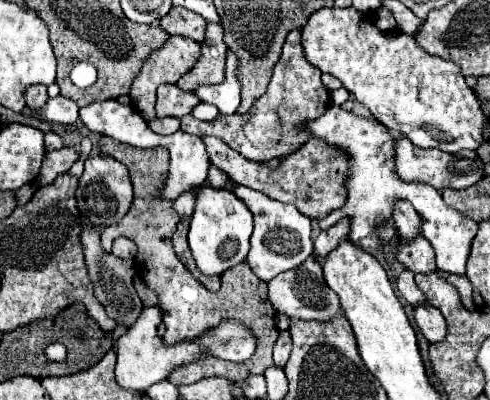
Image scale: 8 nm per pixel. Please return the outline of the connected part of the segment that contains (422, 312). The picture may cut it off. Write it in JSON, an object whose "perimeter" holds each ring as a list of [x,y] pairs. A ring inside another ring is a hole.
{"perimeter":[[[422,304],[414,308],[414,316],[416,316],[416,324],[420,332],[426,336],[428,342],[436,344],[446,338],[446,320],[438,308],[430,304]]]}

